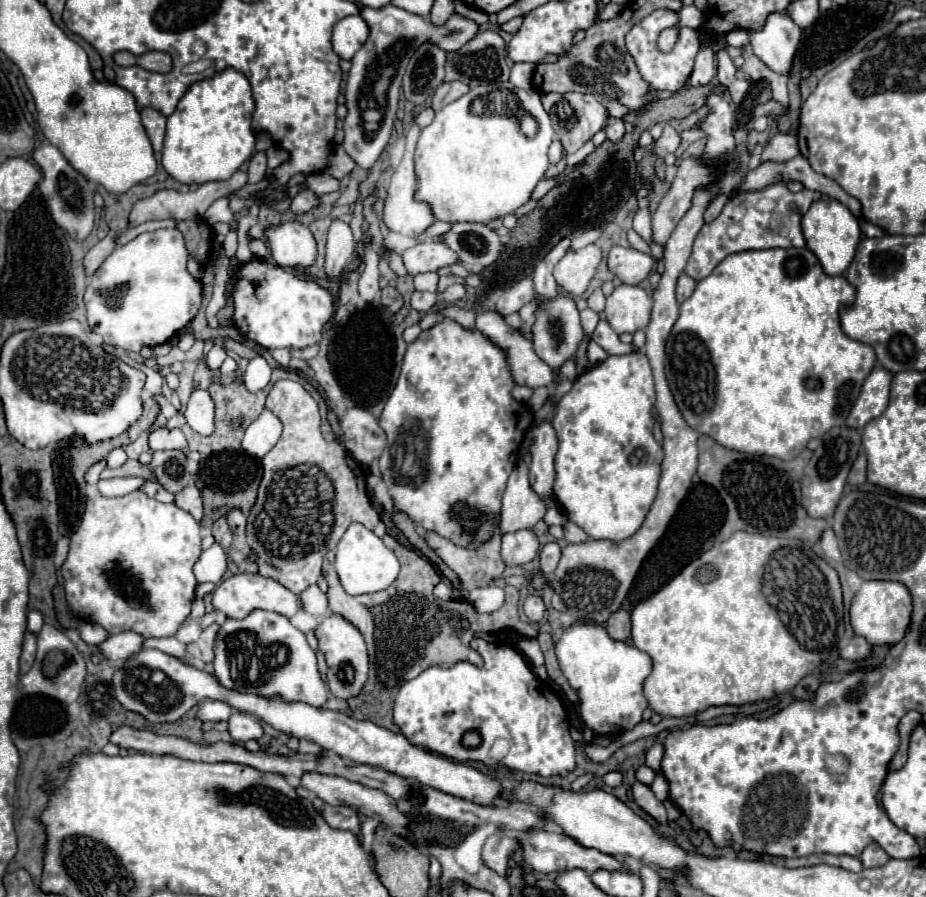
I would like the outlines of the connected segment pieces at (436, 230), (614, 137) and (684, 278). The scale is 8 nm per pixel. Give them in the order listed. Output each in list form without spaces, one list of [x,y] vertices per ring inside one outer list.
[[[436,221],[434,222],[423,235],[420,236],[419,240],[424,241],[428,238],[438,237],[441,234],[447,232],[452,226],[450,222]]]
[[[613,120],[607,126],[607,140],[609,142],[621,142],[623,136],[625,136],[625,124],[623,124],[623,120]]]
[[[681,274],[681,276],[679,276],[679,280],[677,280],[677,302],[679,302],[679,304],[685,302],[685,300],[693,294],[695,284],[697,284],[697,282],[695,282],[691,276],[687,276],[687,274]]]

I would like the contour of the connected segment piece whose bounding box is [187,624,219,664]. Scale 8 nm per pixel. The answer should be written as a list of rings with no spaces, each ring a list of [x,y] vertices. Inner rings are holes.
[[[211,624],[209,628],[205,628],[199,636],[199,640],[191,642],[187,646],[187,652],[197,660],[197,662],[203,662],[203,664],[209,664],[213,662],[213,644],[215,644],[215,638],[217,638],[217,632],[219,632],[219,624]]]

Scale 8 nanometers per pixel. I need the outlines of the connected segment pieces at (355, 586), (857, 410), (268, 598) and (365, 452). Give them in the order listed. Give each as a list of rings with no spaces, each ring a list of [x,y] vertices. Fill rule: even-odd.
[[[351,524],[347,532],[343,534],[337,552],[335,552],[335,570],[339,574],[339,580],[347,594],[359,596],[359,594],[373,594],[389,588],[397,574],[399,574],[399,562],[395,554],[383,544],[381,538],[377,538],[371,530],[367,530],[363,524]]]
[[[875,366],[871,370],[871,374],[865,378],[859,398],[855,400],[849,418],[847,418],[847,426],[851,428],[863,428],[869,420],[881,416],[887,408],[889,402],[889,386],[891,386],[893,374],[883,370],[881,366]]]
[[[237,574],[219,584],[213,592],[213,606],[221,612],[225,612],[229,618],[245,618],[253,610],[271,610],[277,614],[283,614],[287,618],[295,616],[297,610],[303,608],[299,596],[291,590],[287,590],[283,584],[275,582],[273,578],[265,578],[261,574]]]
[[[345,410],[339,416],[339,426],[343,430],[343,446],[353,460],[371,464],[383,452],[385,432],[381,430],[377,418],[373,418],[367,410]]]

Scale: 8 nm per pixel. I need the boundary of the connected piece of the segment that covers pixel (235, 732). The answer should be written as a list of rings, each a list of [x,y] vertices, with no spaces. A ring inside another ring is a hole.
[[[233,712],[229,718],[229,734],[237,742],[259,740],[259,738],[263,738],[263,726],[255,716]]]

